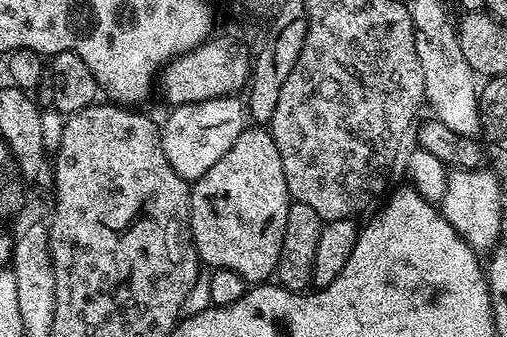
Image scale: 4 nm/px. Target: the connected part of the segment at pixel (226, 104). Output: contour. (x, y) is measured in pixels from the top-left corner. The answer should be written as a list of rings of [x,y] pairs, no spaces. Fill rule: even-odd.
[[[237,96],[183,104],[172,107],[168,112],[169,119],[165,126],[163,122],[161,130],[163,152],[167,152],[171,168],[175,168],[178,176],[186,180],[201,178],[203,172],[207,172],[215,160],[221,159],[227,148],[231,148],[231,144],[235,144],[235,140],[239,140],[247,128],[247,114],[242,99]]]

